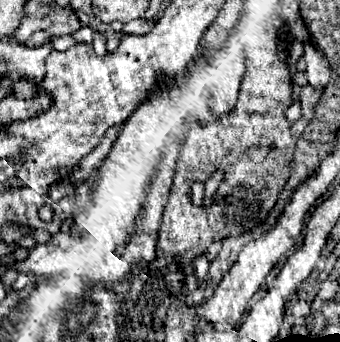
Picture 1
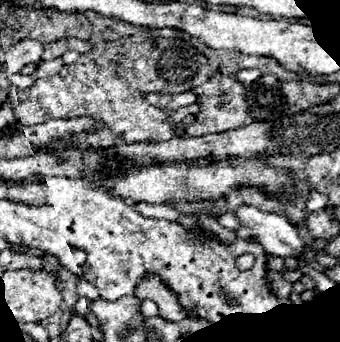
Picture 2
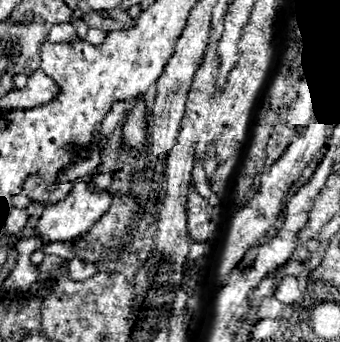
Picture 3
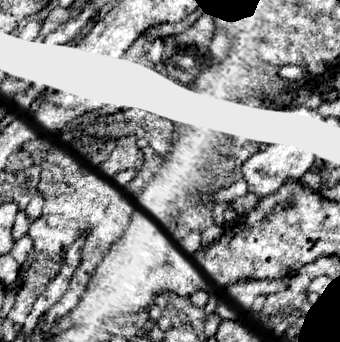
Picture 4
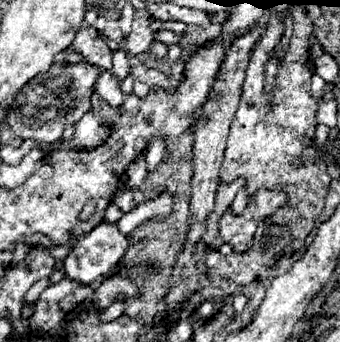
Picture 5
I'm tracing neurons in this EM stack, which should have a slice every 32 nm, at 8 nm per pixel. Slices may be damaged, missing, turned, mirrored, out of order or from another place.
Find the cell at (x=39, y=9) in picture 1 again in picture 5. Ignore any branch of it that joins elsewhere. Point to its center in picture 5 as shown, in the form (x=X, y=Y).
(x=89, y=43)

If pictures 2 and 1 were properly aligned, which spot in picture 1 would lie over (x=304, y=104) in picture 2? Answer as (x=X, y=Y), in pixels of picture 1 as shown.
(x=173, y=317)

